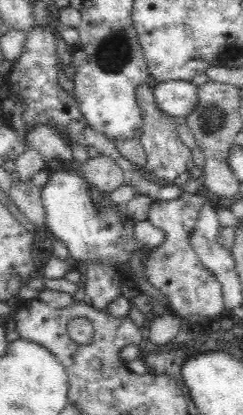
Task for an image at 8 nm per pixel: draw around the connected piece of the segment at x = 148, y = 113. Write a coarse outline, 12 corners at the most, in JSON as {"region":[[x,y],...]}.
{"region":[[148,83],[136,88],[146,170],[183,185],[195,164]]}

